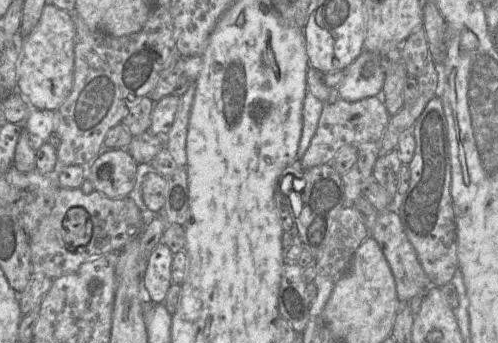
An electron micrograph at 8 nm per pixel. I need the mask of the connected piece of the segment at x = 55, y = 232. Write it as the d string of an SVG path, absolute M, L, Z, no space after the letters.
M60 187L55 193L52 209L29 234L32 272L43 273L51 279L74 273L81 264L90 259L111 252L120 252L132 238L139 236L145 226L140 209L129 196L111 199L96 190L90 194L84 194L80 188Z

